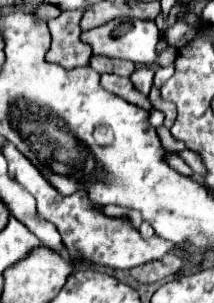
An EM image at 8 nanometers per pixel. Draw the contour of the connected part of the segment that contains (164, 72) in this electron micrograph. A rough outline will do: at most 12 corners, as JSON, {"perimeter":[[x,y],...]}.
{"perimeter":[[174,65],[158,67],[154,87],[162,87],[174,73]]}

